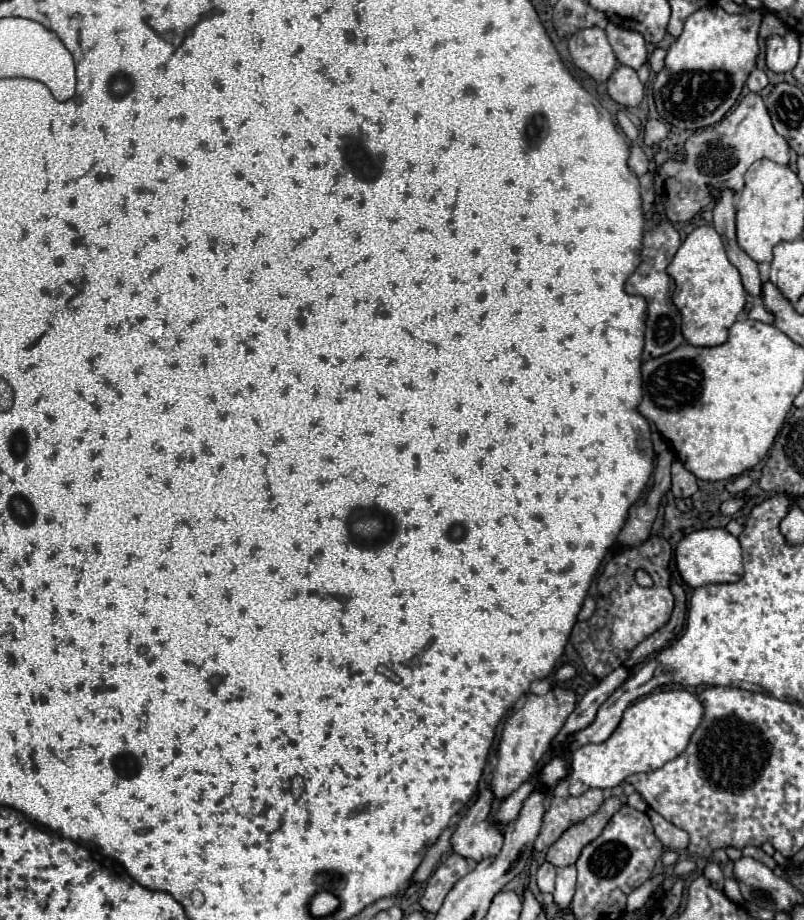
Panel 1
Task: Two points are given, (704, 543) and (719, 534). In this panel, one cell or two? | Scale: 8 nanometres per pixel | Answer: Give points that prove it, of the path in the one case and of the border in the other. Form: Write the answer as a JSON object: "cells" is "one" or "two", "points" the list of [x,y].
{"cells":"one","points":[[713,542]]}

